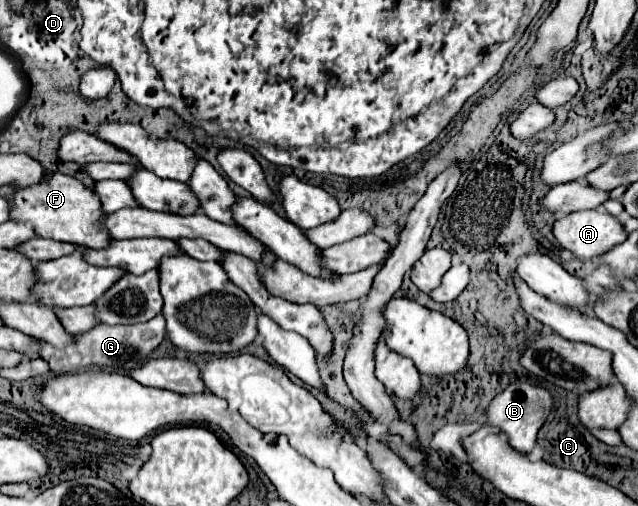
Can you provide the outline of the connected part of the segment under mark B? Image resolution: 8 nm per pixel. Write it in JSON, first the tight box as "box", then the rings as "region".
{"box":[485,383,551,455],"region":[[[515,383],[515,385],[509,385],[503,393],[499,393],[491,401],[491,405],[485,411],[485,425],[501,429],[507,435],[509,445],[515,451],[527,455],[535,447],[537,431],[545,423],[549,411],[551,411],[551,393],[549,391],[545,391],[543,387],[529,385],[529,383]]]}

